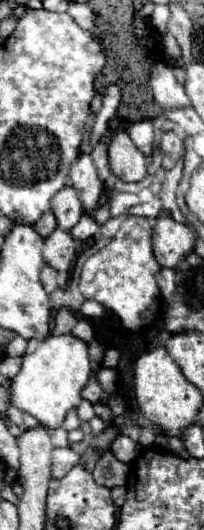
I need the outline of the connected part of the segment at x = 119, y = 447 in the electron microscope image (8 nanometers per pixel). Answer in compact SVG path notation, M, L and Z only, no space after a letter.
M119 431L113 445L111 445L111 451L119 461L131 463L135 459L135 455L137 455L137 443L131 437L127 437L125 433Z

